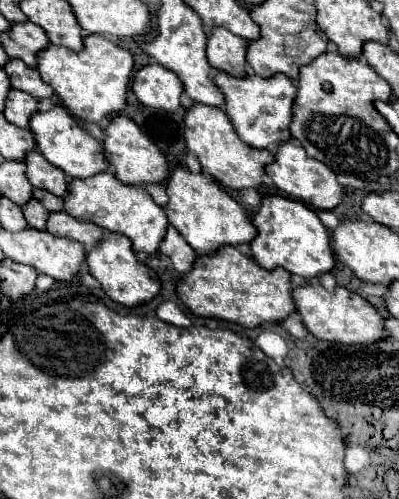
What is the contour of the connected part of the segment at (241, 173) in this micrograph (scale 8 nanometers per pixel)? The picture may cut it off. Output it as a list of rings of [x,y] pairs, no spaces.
[[[195,103],[193,109],[185,113],[185,141],[189,151],[199,159],[203,171],[223,183],[229,189],[243,191],[243,189],[257,189],[263,185],[265,167],[275,161],[271,151],[253,149],[251,145],[243,143],[233,129],[227,113],[217,107],[207,107]]]

